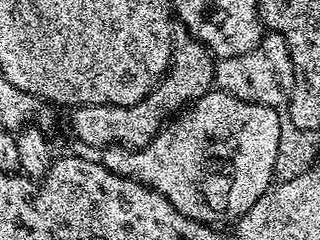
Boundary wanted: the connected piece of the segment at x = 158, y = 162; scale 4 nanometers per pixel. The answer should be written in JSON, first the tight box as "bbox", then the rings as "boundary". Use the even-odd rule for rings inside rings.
{"bbox":[101,91,279,223],"boundary":[[[212,91],[200,97],[190,107],[184,108],[174,119],[168,120],[148,145],[135,148],[121,145],[106,146],[102,150],[101,163],[117,175],[131,177],[135,181],[140,181],[142,185],[155,189],[169,203],[173,203],[173,207],[177,207],[181,215],[194,221],[207,223],[207,213],[199,213],[199,193],[211,193],[211,209],[219,209],[219,213],[211,213],[211,223],[231,223],[245,211],[249,211],[249,207],[253,207],[253,203],[257,203],[257,199],[261,199],[261,195],[265,195],[265,191],[273,184],[279,115],[279,109],[245,103],[233,99],[233,95]],[[223,105],[227,105],[227,121],[231,121],[227,129],[231,129],[231,137],[227,137],[227,141],[215,141],[215,145],[199,145],[199,117],[211,117],[211,109],[215,109],[215,117],[223,117]],[[199,149],[203,149],[203,153],[215,153],[215,169],[219,169],[219,173],[215,173],[215,181],[207,181],[207,177],[199,181]]]}

